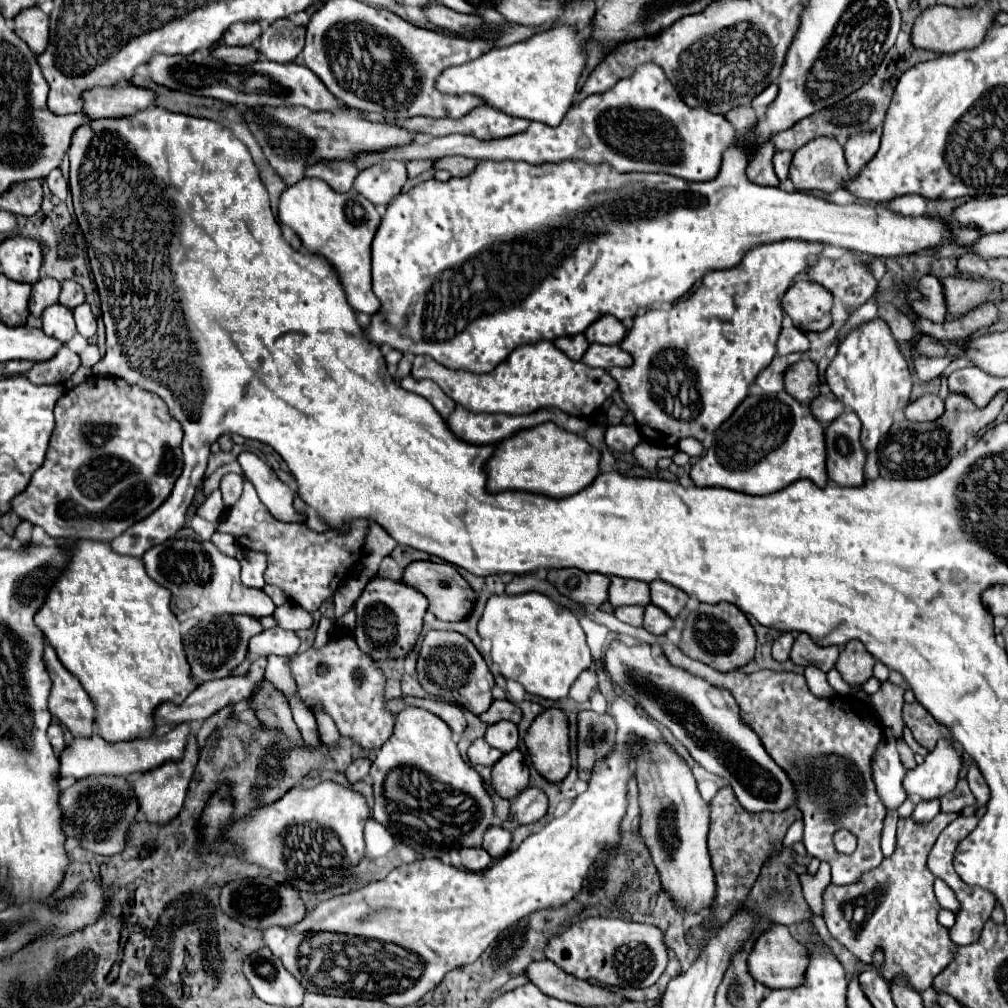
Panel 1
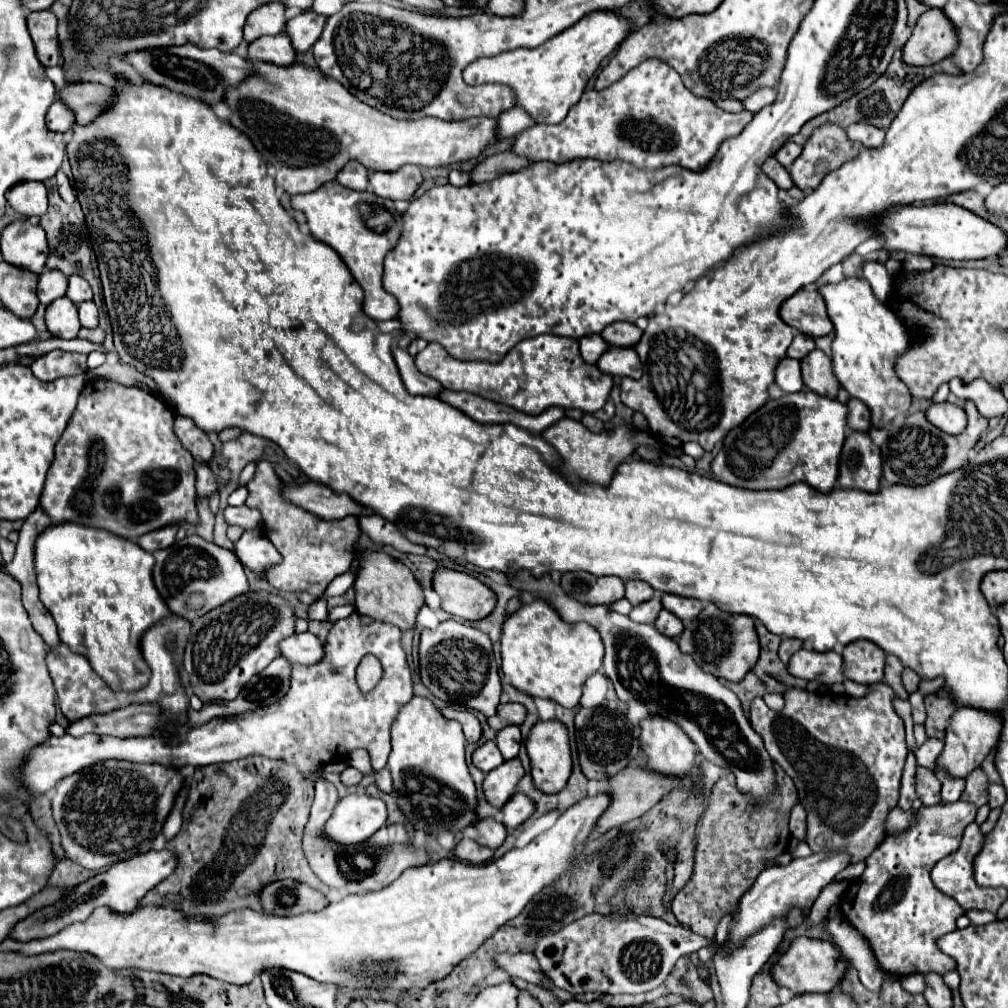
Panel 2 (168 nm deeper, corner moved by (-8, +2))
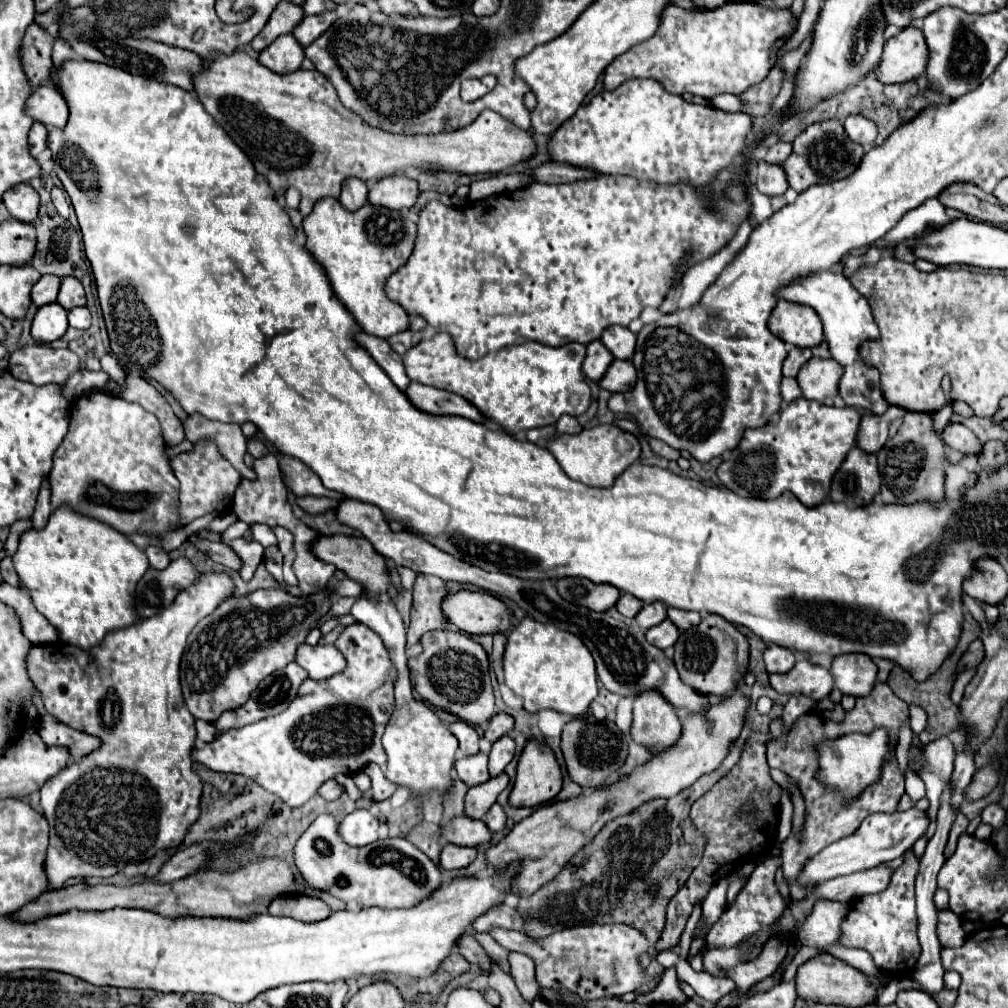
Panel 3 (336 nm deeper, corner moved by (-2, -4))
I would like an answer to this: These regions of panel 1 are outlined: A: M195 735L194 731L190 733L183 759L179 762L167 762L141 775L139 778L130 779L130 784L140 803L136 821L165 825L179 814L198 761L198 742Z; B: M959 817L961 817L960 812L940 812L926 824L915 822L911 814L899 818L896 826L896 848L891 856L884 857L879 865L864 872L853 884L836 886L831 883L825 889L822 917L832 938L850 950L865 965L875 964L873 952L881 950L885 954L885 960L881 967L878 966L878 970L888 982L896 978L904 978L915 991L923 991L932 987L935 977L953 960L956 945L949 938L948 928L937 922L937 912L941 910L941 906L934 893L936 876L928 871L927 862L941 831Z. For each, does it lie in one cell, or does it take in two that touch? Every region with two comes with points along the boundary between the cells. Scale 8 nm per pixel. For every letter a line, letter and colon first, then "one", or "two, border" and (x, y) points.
A: one
B: one

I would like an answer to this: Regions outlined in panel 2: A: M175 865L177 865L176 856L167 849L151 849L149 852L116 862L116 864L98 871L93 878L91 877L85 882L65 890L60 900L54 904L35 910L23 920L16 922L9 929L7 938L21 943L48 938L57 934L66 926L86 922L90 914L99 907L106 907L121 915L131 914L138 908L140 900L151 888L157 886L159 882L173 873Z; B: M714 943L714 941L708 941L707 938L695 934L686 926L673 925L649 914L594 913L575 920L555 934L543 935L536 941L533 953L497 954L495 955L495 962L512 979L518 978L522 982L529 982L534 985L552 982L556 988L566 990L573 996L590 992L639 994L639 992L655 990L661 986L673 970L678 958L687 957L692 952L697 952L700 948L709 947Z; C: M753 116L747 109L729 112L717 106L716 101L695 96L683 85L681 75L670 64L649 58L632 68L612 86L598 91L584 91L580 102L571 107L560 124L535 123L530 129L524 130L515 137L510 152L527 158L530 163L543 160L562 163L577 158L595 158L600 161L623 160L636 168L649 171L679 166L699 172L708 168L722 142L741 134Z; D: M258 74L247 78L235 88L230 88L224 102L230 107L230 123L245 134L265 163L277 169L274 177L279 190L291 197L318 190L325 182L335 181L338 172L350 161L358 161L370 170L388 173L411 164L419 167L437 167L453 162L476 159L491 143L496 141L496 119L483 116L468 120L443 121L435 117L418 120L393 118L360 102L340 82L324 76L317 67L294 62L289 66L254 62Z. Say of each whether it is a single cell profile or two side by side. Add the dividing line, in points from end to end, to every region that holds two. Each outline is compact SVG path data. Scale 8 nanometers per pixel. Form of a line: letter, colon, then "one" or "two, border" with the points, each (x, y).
A: one
B: two, border (532, 953), (542, 971), (552, 981)
C: one
D: one

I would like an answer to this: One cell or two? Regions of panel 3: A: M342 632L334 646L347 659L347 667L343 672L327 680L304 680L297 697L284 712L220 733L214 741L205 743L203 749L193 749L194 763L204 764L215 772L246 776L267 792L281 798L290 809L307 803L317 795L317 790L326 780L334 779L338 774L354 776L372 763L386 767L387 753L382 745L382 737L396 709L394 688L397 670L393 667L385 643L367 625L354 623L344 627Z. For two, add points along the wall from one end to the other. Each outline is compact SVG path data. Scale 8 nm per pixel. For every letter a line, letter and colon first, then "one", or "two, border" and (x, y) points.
A: one

